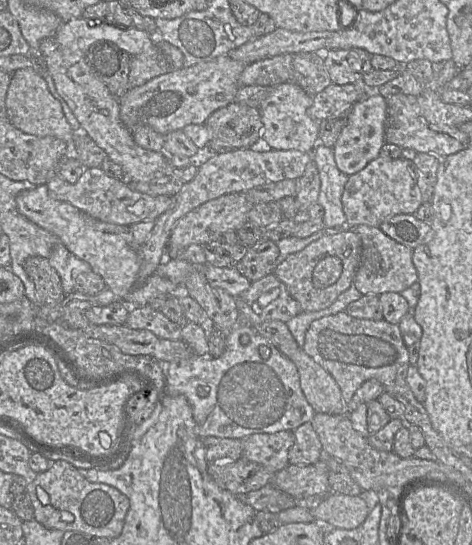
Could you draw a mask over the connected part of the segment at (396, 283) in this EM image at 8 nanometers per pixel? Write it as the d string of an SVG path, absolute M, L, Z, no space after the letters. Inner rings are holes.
M358 225L350 228L344 226L337 230L351 229L356 232L362 239L362 254L359 267L356 271L354 278L354 285L356 289L362 294L376 294L381 295L386 292L402 292L409 288L413 283L418 282L418 272L413 263L413 250L409 247L395 241L388 235L386 235L379 227L373 227L368 225Z

